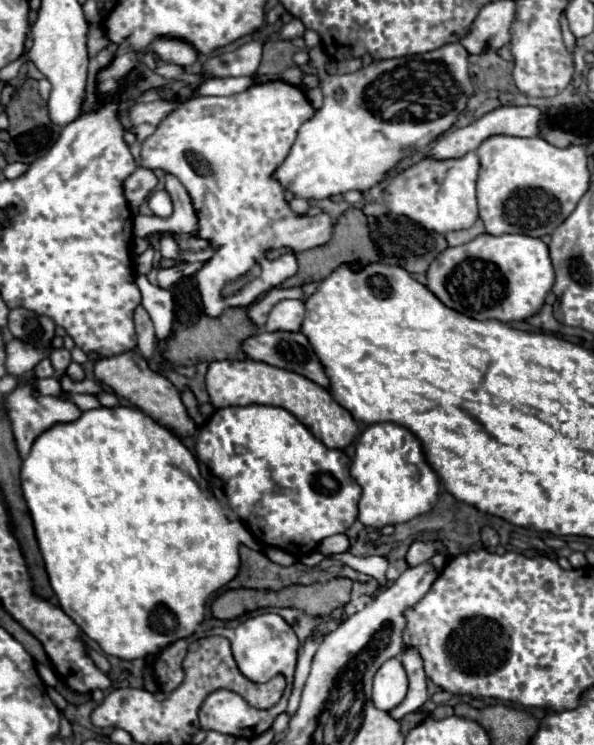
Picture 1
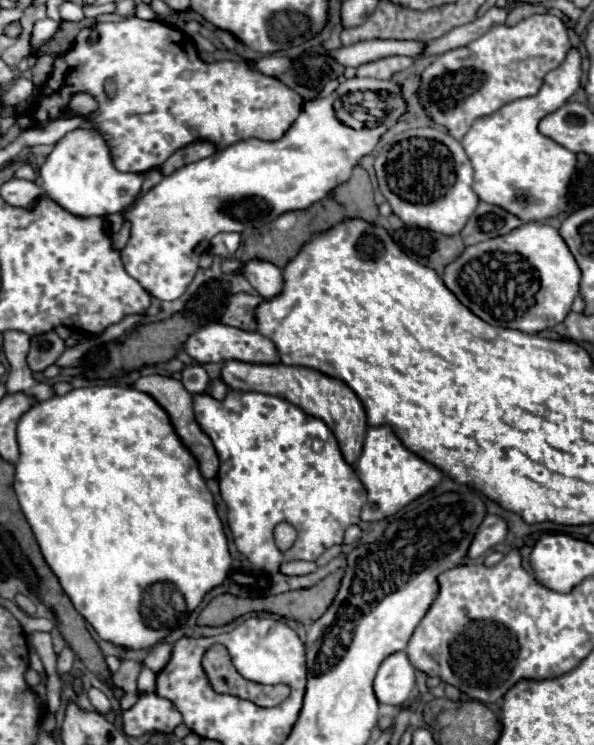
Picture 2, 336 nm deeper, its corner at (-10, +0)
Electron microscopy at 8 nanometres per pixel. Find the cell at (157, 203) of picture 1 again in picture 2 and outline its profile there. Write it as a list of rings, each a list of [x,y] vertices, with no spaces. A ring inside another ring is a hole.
[[[352,77],[340,83],[336,93],[304,103],[302,113],[282,139],[238,141],[224,151],[216,151],[162,177],[158,185],[138,195],[122,211],[122,217],[130,223],[128,243],[120,251],[128,275],[156,299],[178,299],[198,271],[196,257],[208,251],[210,239],[216,233],[244,233],[274,221],[286,211],[306,209],[314,201],[324,199],[336,185],[350,179],[352,167],[376,147],[380,135],[398,121],[404,107],[396,83]],[[346,91],[386,91],[386,95],[394,95],[394,103],[390,103],[394,111],[378,127],[354,131],[338,123],[332,109],[334,99],[346,95]]]

